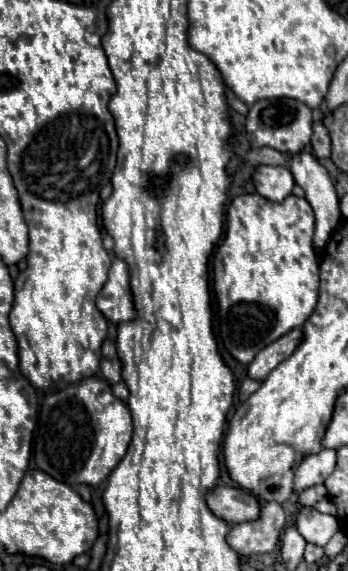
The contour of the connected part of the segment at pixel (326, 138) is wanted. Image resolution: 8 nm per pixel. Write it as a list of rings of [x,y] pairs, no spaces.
[[[320,122],[314,124],[314,136],[312,136],[312,148],[314,148],[314,154],[318,158],[328,158],[330,156],[330,134],[328,134],[328,128]]]

